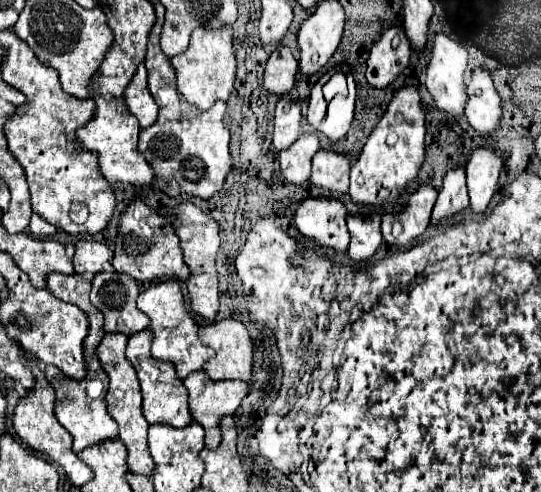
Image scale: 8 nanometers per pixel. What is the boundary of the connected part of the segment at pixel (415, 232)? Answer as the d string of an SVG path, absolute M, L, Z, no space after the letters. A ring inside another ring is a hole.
M421 185L415 193L409 195L407 207L401 213L383 215L383 223L381 223L383 239L391 247L407 247L413 239L417 239L429 227L435 201L437 201L437 191L431 185ZM395 221L399 221L403 225L403 231L399 237L393 237L393 233L391 233Z

